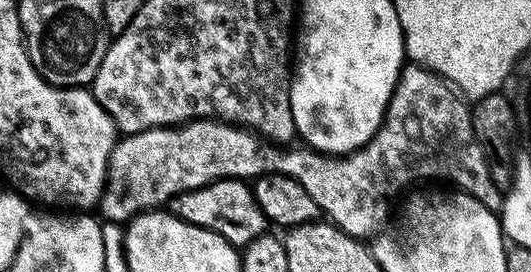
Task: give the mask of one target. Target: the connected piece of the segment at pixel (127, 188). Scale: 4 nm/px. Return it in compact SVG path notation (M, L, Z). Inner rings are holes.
M410 62L398 75L394 93L386 107L386 116L374 137L362 148L345 156L328 156L325 152L315 152L309 146L290 148L294 146L263 142L251 129L217 118L188 120L185 124L175 124L172 128L149 128L143 132L132 132L123 135L114 145L106 171L106 185L96 208L97 211L102 211L103 221L111 220L122 226L142 212L169 205L176 194L202 188L213 180L249 181L251 178L265 176L268 172L275 172L300 182L300 186L308 190L312 202L316 202L319 213L329 223L338 225L342 231L363 242L369 241L387 227L391 216L390 204L386 200L394 200L398 195L401 197L402 188L411 187L410 180L430 180L433 176L443 176L454 183L451 185L471 192L480 202L497 209L500 204L500 189L490 180L488 157L474 137L470 109L471 105L437 72L429 72L422 65Z

